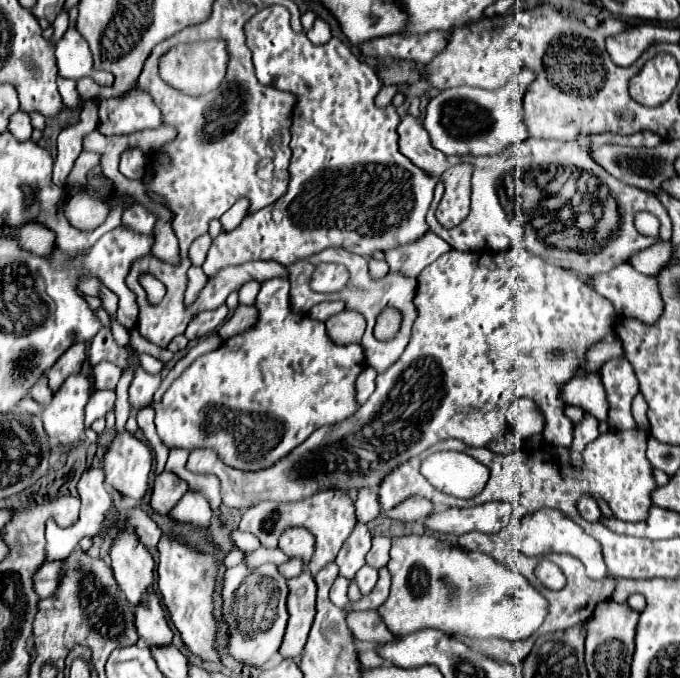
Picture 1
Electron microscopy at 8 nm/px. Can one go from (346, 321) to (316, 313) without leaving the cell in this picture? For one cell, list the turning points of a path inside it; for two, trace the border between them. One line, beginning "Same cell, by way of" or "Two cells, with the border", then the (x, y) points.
Two cells, with the border (325, 322), (330, 317), (336, 316), (338, 313), (345, 311), (345, 309)

